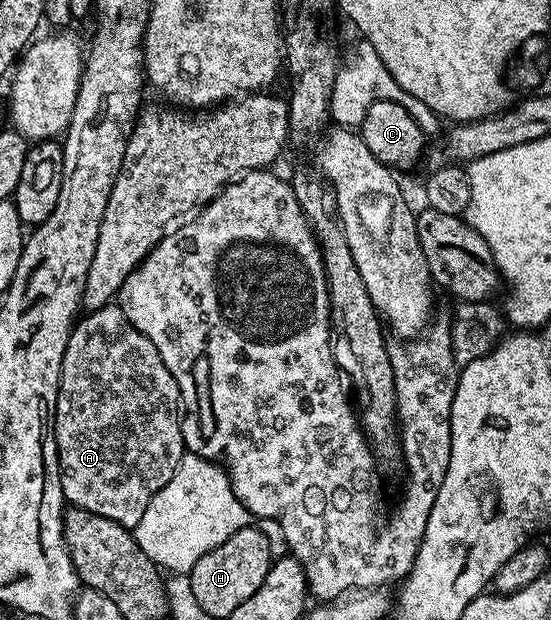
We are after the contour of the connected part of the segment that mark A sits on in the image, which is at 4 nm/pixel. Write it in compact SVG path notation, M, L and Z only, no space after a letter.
M116 306L94 308L74 323L61 363L61 385L57 391L55 438L61 463L61 489L74 508L114 520L124 528L136 529L147 510L147 502L171 482L182 456L186 455L181 433L179 386L163 366L159 350Z

